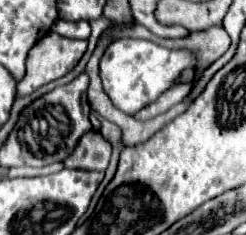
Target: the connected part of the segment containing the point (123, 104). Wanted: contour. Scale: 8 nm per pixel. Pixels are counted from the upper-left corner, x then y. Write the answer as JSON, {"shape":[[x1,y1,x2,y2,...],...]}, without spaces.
{"shape":[[119,39,112,42,100,60,100,78,104,92,112,104,128,116,154,102,166,88,174,86,174,80,184,68,194,68,196,60,190,52,166,50,152,42,140,39]]}

